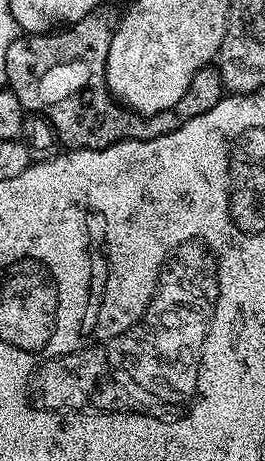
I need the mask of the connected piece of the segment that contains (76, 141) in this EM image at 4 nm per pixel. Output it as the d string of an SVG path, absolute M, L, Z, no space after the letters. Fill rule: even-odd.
M87 95L87 107L39 107L34 114L51 122L64 148L84 151L108 147L125 139L152 139L158 135L167 135L207 109L206 102L198 103L194 97L188 97L182 103L158 111L155 115L140 115L120 102L115 107L107 107L107 99L95 99L95 95Z

